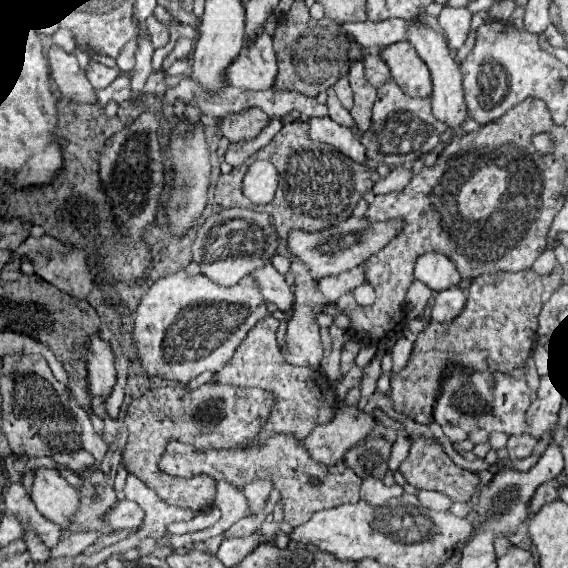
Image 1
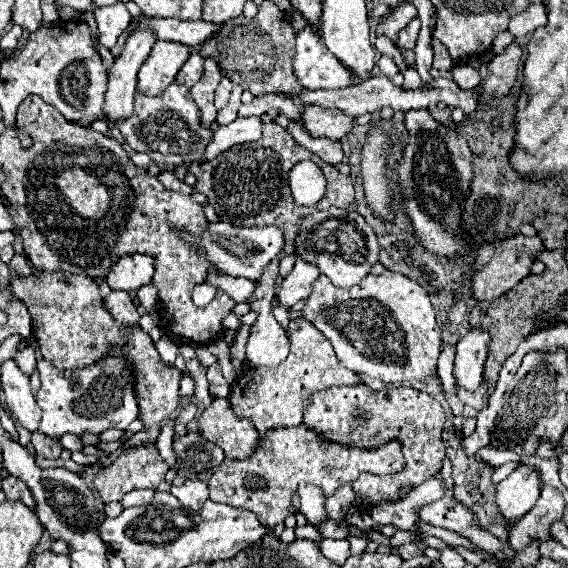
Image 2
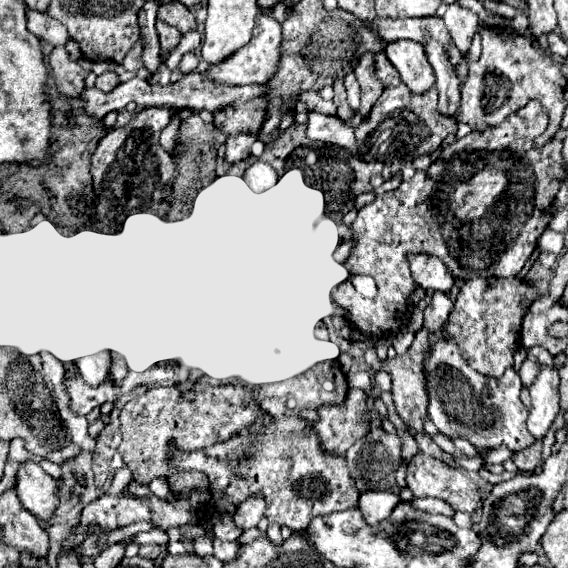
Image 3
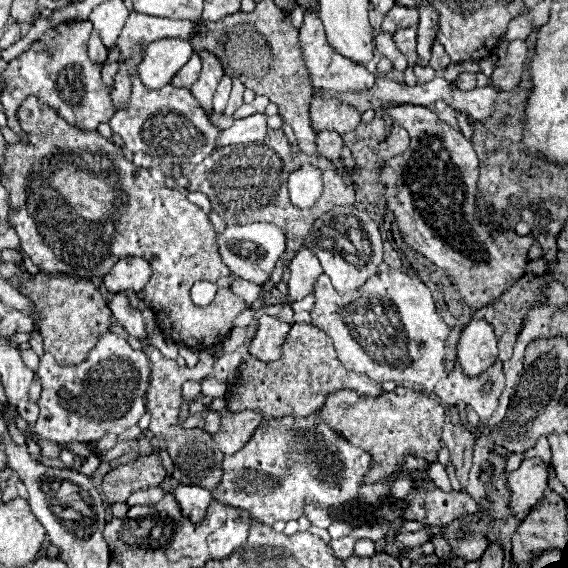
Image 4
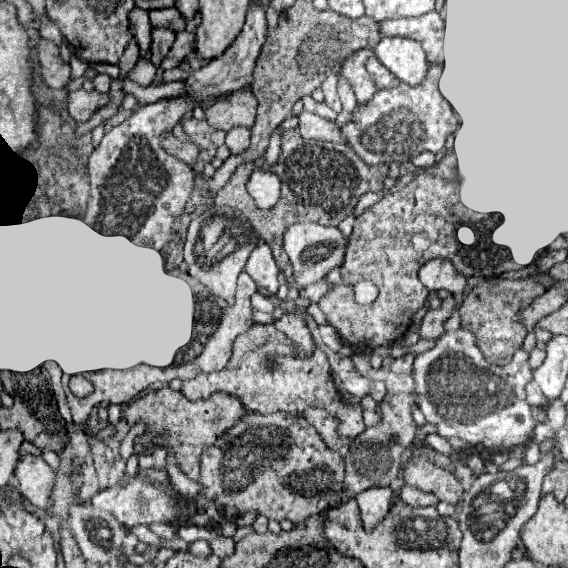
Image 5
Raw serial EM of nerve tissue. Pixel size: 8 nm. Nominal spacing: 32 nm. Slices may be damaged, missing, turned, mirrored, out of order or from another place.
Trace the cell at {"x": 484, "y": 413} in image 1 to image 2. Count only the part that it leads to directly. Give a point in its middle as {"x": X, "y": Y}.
{"x": 87, "y": 401}

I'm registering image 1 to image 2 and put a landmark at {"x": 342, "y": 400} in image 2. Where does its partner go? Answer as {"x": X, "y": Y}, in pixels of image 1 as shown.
{"x": 225, "y": 400}

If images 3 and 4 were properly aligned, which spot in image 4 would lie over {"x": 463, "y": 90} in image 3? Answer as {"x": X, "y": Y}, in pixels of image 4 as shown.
{"x": 105, "y": 86}

